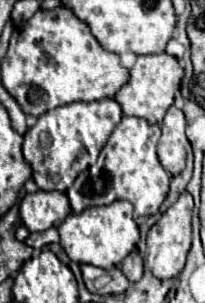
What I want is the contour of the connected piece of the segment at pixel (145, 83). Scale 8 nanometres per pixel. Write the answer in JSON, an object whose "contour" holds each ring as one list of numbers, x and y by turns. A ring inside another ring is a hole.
{"contour":[[165,52,139,56,129,76,131,76,129,82,115,94,115,102,119,102,123,114,145,118,149,124,161,124,167,108,173,104,173,96,179,90,181,78,183,78,183,68,179,66,177,58]]}

